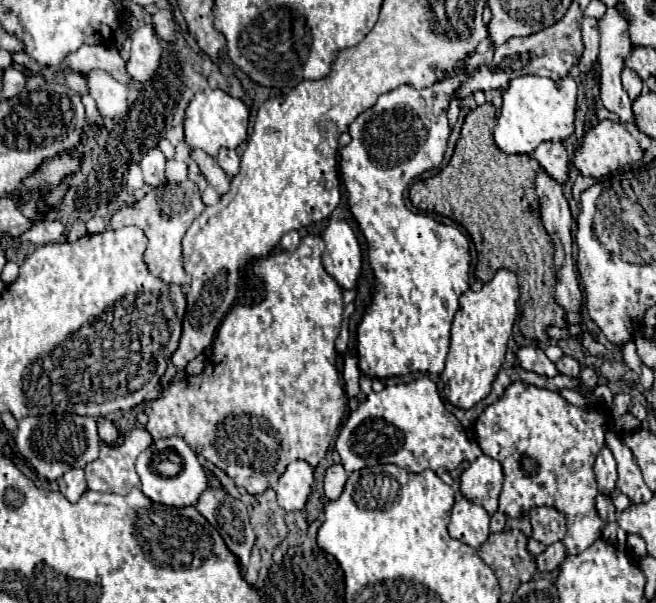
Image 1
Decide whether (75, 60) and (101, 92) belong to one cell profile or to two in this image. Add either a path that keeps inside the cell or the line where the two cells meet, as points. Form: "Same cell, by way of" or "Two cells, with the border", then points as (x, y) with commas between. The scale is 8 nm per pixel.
Two cells, with the border (85, 75), (93, 69), (102, 69), (109, 72), (109, 75), (114, 76), (122, 84), (131, 86)

